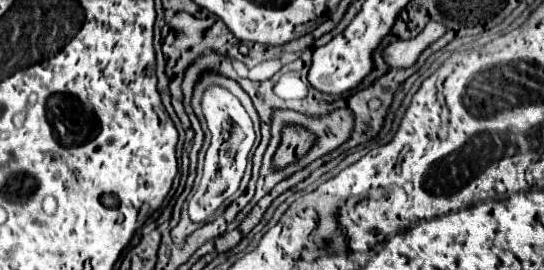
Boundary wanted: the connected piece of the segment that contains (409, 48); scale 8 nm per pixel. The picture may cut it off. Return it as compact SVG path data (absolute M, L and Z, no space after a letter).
M429 22L427 28L417 38L413 38L413 40L395 40L395 42L387 44L383 48L385 64L389 68L409 68L411 64L415 64L419 54L443 34L443 30L439 30L437 26L439 26L437 22Z

